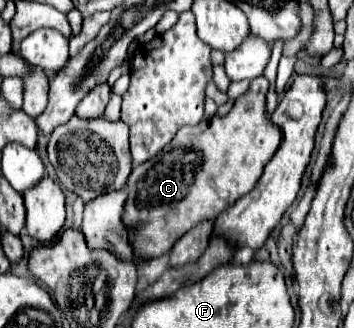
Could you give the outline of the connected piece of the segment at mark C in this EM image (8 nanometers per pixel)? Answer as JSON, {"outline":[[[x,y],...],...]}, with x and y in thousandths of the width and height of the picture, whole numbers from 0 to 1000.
{"outline":[[[751,235],[718,241],[706,253],[701,284],[667,302],[644,351],[633,357],[605,351],[599,363],[576,363],[559,381],[514,387],[480,430],[480,442],[458,454],[458,466],[373,515],[356,558],[362,613],[345,674],[356,674],[356,686],[367,692],[367,729],[379,735],[373,753],[390,777],[429,790],[475,771],[486,747],[554,680],[576,668],[610,668],[644,625],[655,625],[672,601],[695,595],[723,564],[746,503],[780,466],[797,418],[785,381],[774,381],[751,345],[751,277],[757,277]]]}

